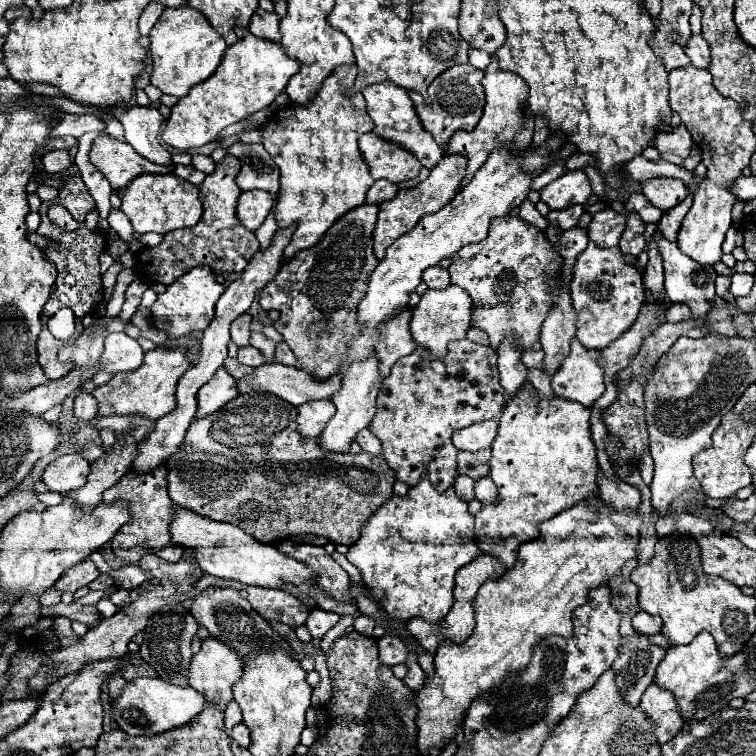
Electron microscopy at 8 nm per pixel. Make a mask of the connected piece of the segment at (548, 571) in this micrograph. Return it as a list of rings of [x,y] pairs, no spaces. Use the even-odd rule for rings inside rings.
[[[595,498],[579,502],[573,508],[563,510],[555,518],[541,524],[539,538],[525,542],[519,548],[515,566],[507,570],[499,580],[489,580],[487,584],[483,584],[483,588],[479,588],[479,596],[475,600],[477,626],[471,638],[465,644],[443,642],[435,654],[435,676],[427,678],[425,686],[415,692],[415,706],[419,708],[415,720],[419,728],[417,744],[423,754],[427,754],[429,748],[443,748],[443,744],[455,736],[475,696],[487,692],[489,688],[495,688],[497,682],[507,678],[511,670],[523,670],[531,660],[533,646],[541,638],[549,634],[559,634],[563,638],[573,636],[571,614],[577,606],[583,606],[587,602],[589,590],[607,584],[613,574],[621,572],[621,566],[629,558],[637,556],[635,546],[639,540],[639,526],[641,516],[637,512],[611,512],[601,500]]]

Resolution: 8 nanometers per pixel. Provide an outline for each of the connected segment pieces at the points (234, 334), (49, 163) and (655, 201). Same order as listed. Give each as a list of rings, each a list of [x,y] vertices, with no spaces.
[[[245,312],[239,318],[235,318],[233,324],[231,324],[231,342],[237,344],[239,348],[249,344],[249,334],[251,334],[249,332],[249,322],[251,322],[251,316]]]
[[[51,150],[51,152],[45,152],[45,156],[41,158],[43,162],[43,168],[49,172],[49,174],[57,174],[57,172],[63,172],[71,166],[71,160],[69,160],[69,152],[67,150]]]
[[[655,178],[641,184],[645,198],[655,206],[661,208],[661,212],[671,210],[679,202],[683,202],[689,196],[689,190],[681,180],[675,178]]]

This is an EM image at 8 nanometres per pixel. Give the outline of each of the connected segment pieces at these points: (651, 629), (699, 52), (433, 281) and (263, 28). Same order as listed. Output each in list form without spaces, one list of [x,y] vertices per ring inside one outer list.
[[[639,612],[637,616],[633,616],[633,628],[639,632],[639,634],[657,634],[661,632],[661,620],[659,616],[651,616],[647,612]]]
[[[701,34],[691,36],[691,40],[687,44],[687,56],[691,58],[691,64],[695,68],[707,68],[709,66],[709,60],[711,60],[709,44],[707,44],[707,40]]]
[[[431,266],[431,268],[427,268],[427,272],[423,272],[423,282],[435,290],[447,288],[449,286],[449,272],[441,266]]]
[[[257,8],[255,16],[251,18],[249,24],[251,34],[263,38],[263,40],[271,40],[271,42],[281,42],[281,34],[279,34],[279,16],[273,12],[265,12],[261,8]]]

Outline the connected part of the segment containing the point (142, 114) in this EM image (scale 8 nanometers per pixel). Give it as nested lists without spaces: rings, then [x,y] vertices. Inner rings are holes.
[[[123,106],[111,112],[125,128],[125,142],[129,142],[141,156],[151,162],[173,166],[171,152],[159,144],[159,130],[165,118],[157,108]]]

